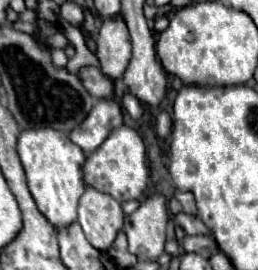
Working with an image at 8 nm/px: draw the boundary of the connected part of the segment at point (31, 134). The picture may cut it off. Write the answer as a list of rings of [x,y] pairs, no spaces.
[[[22,130],[18,136],[18,156],[24,166],[28,188],[38,204],[38,210],[54,228],[64,228],[76,220],[76,208],[86,184],[82,180],[82,164],[86,160],[80,146],[76,146],[62,130]]]

